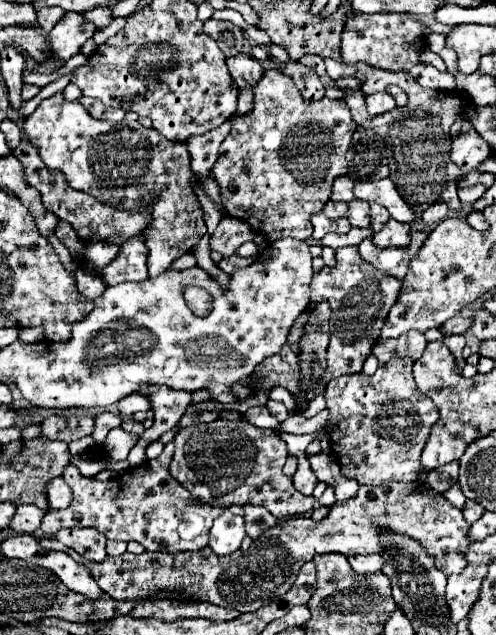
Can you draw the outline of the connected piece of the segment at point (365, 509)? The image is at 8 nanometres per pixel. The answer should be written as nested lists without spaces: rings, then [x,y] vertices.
[[[386,482],[374,488],[360,486],[356,498],[334,504],[324,520],[280,520],[278,526],[266,530],[248,552],[236,552],[230,556],[218,556],[210,548],[204,548],[198,552],[144,552],[138,556],[124,552],[122,556],[108,556],[104,562],[88,562],[58,540],[50,540],[46,536],[40,536],[38,540],[44,548],[66,552],[76,562],[84,564],[102,592],[116,600],[196,600],[224,608],[236,608],[240,612],[254,612],[292,588],[298,562],[308,562],[316,554],[330,552],[340,552],[344,556],[380,554],[382,548],[378,532],[382,526],[390,526],[392,532],[416,538],[436,558],[436,568],[444,574],[458,574],[466,568],[466,550],[470,540],[466,538],[468,522],[464,520],[462,510],[452,506],[442,494],[422,488],[420,482]]]

